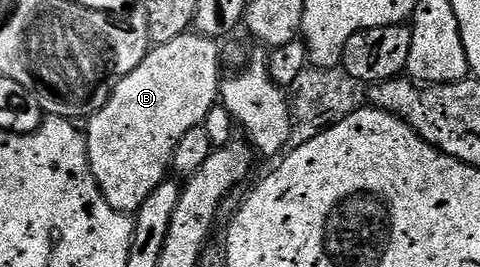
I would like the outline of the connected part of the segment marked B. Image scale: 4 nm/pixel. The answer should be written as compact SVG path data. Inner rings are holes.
M197 31L180 35L172 43L154 45L146 58L120 83L116 83L114 94L100 107L100 111L89 118L85 126L86 146L90 170L108 203L121 213L137 214L138 208L156 191L156 187L167 180L172 169L176 143L192 131L192 127L203 124L209 111L220 97L220 45L213 37L204 37Z

